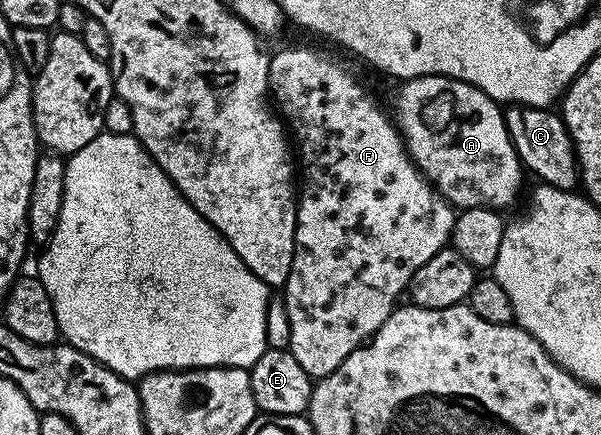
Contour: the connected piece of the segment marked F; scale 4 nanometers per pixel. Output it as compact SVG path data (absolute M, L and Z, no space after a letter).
M285 47L282 51L272 52L269 61L269 89L268 94L279 112L280 118L287 124L291 132L295 151L301 154L301 167L299 163L299 198L297 200L297 228L295 229L295 245L293 246L293 260L291 273L287 277L283 294L285 294L285 315L289 318L289 343L287 349L303 365L309 378L316 381L327 377L345 360L349 354L366 342L381 328L383 321L387 321L389 314L398 306L397 298L406 294L411 277L419 265L427 265L435 253L442 251L453 237L453 220L455 208L447 202L437 191L437 188L418 171L413 158L405 149L405 141L397 124L373 100L373 95L352 75L345 71L341 63L312 51L309 47Z

